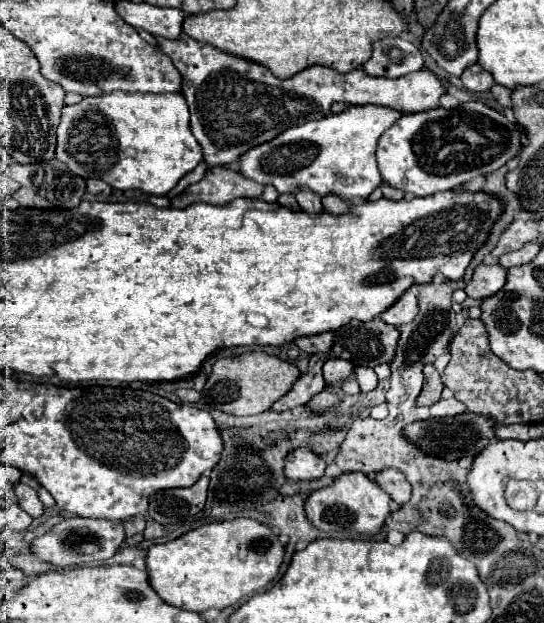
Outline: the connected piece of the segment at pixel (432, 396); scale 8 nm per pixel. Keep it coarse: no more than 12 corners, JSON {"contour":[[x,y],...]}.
{"contour":[[425,365],[423,391],[417,405],[433,405],[441,399],[443,381],[433,365]]}

